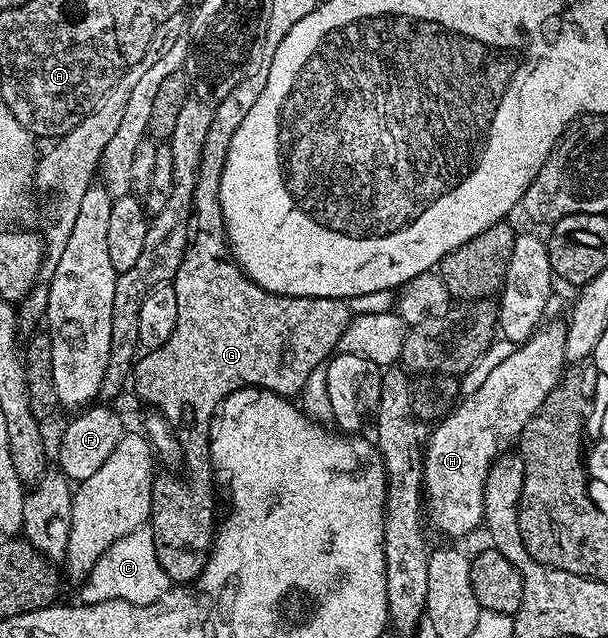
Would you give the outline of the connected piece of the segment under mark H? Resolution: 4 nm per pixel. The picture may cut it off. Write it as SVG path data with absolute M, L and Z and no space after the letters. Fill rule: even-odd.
M560 320L560 322L549 322L550 321L546 324L540 325L539 329L536 330L526 342L516 345L513 356L508 356L506 360L501 360L501 364L497 364L497 368L493 368L493 372L489 372L485 384L481 384L481 388L477 388L477 392L466 395L466 397L464 397L462 401L460 401L458 405L456 405L454 409L452 409L451 412L434 427L436 430L433 431L432 434L430 431L429 437L426 439L425 449L423 452L423 489L425 491L425 510L428 514L430 523L432 520L436 528L445 534L449 534L455 538L463 538L466 534L471 534L475 529L480 529L480 527L483 526L483 497L485 496L485 480L487 479L488 468L499 459L500 454L508 453L508 451L518 443L519 437L523 435L525 424L529 424L529 420L536 412L538 412L541 408L541 404L545 404L549 392L553 392L553 388L560 385L561 378L559 378L559 373L562 372L563 366L565 367L565 363L567 362L567 353L565 352L567 324L566 321L563 320Z

